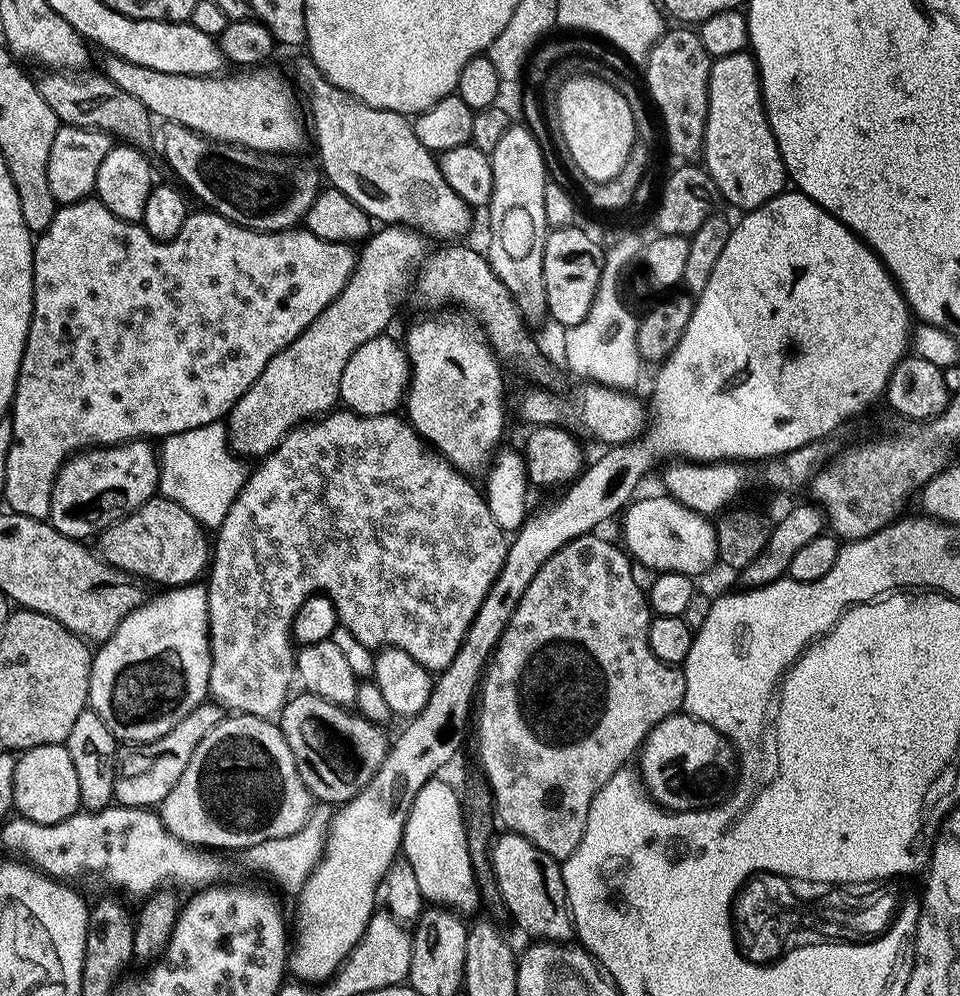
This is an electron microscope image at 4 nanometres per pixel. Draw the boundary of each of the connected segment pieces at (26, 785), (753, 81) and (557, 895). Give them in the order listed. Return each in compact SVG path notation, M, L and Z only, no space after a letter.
M64 744L34 746L16 756L14 808L23 819L39 824L57 824L81 811L78 774Z
M743 50L725 56L715 57L708 78L708 113L704 123L704 146L702 164L710 179L716 184L716 191L736 208L751 210L761 208L767 200L780 195L786 188L786 173L778 142L768 125L764 113L764 99L760 97L760 75L756 59L751 51Z
M504 830L501 833L490 845L490 859L499 899L504 899L513 922L536 942L571 941L574 936L572 912L568 909L561 861L538 850L534 842L522 838L517 832Z

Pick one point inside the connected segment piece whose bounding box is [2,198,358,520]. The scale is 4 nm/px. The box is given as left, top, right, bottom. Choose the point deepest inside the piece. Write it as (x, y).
(131, 337)

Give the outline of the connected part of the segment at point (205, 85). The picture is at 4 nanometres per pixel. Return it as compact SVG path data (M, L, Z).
M108 54L108 55L105 55L105 56L104 56L104 57L103 57L103 58L104 58L104 59L105 59L105 60L104 60L104 68L102 68L102 74L103 74L103 76L104 76L104 77L105 77L105 78L106 78L106 79L108 79L108 80L109 80L109 81L110 81L110 82L114 82L114 86L118 86L118 90L126 90L126 94L130 94L130 98L138 98L138 102L142 102L142 106L146 106L146 110L147 110L147 111L148 111L148 112L150 112L150 113L152 113L152 115L153 115L153 117L156 117L156 118L159 118L159 119L160 119L160 116L161 116L161 118L162 118L162 119L161 119L161 121L164 121L164 122L167 122L167 123L170 123L170 124L181 124L181 125L182 125L182 126L186 126L186 127L187 127L187 128L189 128L189 129L190 129L190 130L194 130L194 131L195 131L195 132L201 132L201 133L202 133L202 135L203 135L203 136L207 136L207 137L208 137L208 139L209 139L209 140L219 140L219 141L220 141L220 143L221 143L221 144L238 144L238 145L240 145L240 147L242 147L242 148L251 148L251 149L252 149L252 151L254 151L254 152L267 152L267 153L269 153L269 154L296 154L296 153L299 153L299 151L298 151L298 150L299 150L299 148L300 148L300 147L302 147L302 146L303 146L303 144L304 144L304 128L305 128L305 132L306 132L306 120L305 120L305 117L304 117L304 116L303 116L303 115L302 115L302 117L300 117L300 108L301 108L301 112L302 112L302 104L301 104L301 101L300 101L300 100L299 100L299 102L300 102L300 104L299 104L299 102L298 102L298 101L296 101L296 96L297 96L297 97L298 97L298 92L297 92L297 89L296 89L296 88L295 88L295 87L293 87L293 85L292 85L292 84L291 84L291 83L290 83L290 80L289 80L289 84L290 84L290 85L288 85L288 80L287 80L287 78L286 78L286 77L284 77L284 76L283 76L283 74L282 74L282 73L280 73L280 72L279 72L279 70L278 70L278 69L276 69L276 68L272 68L272 67L273 67L273 66L261 66L261 67L258 67L258 68L250 68L250 69L247 69L247 70L236 70L236 71L233 71L233 73L234 73L234 74L233 74L233 76L228 76L228 75L229 75L229 74L217 74L217 75L215 75L215 76L183 76L183 75L182 75L182 74L162 74L162 73L161 73L161 72L159 72L159 71L158 71L158 70L146 70L146 66L134 66L134 65L133 65L133 64L131 64L131 63L130 63L130 62L126 62L126 60L125 60L125 59L124 59L124 58L118 58L118 57L117 57L117 56L114 56L114 55L111 55L111 54Z

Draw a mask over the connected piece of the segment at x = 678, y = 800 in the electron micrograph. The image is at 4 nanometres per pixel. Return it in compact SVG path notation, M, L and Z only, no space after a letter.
M687 714L658 722L640 745L638 775L644 791L669 812L699 812L729 799L738 784L738 753L714 726Z

